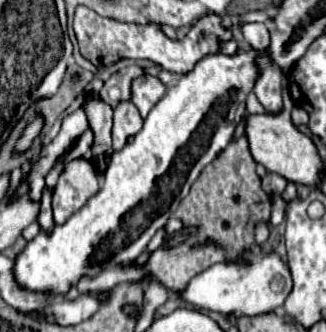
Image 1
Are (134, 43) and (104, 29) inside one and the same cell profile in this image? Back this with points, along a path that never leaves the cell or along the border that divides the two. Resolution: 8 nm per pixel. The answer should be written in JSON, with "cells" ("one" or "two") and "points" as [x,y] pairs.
{"cells":"one","points":[[130,34]]}

